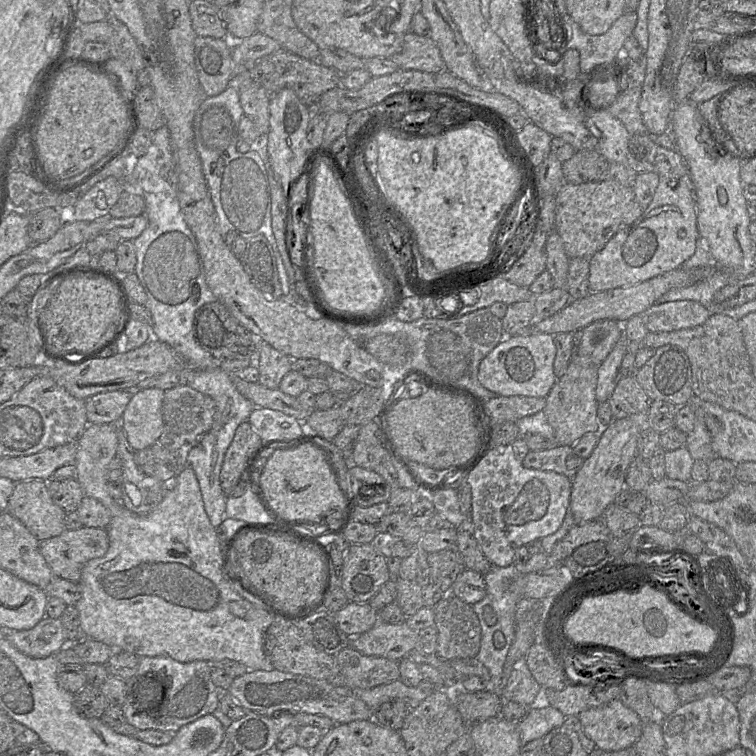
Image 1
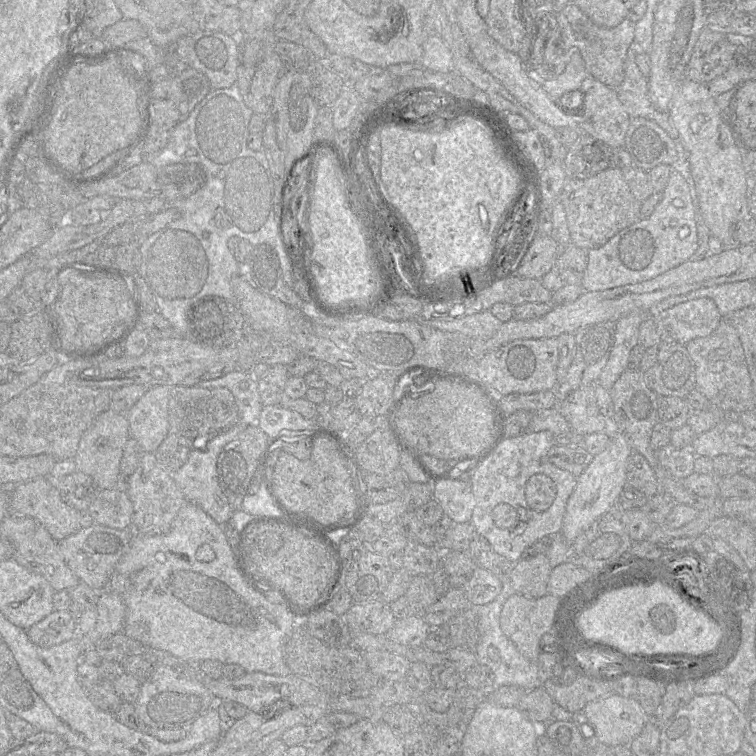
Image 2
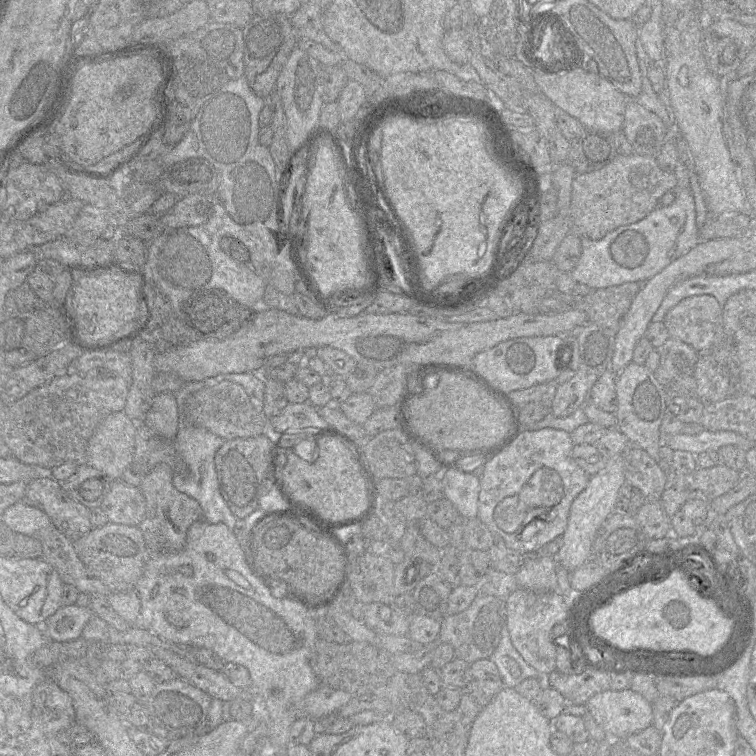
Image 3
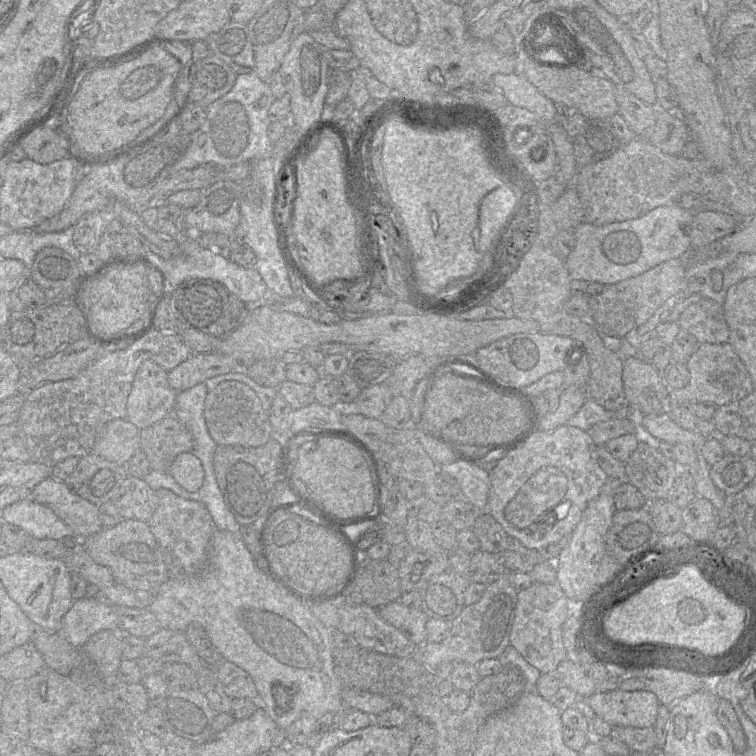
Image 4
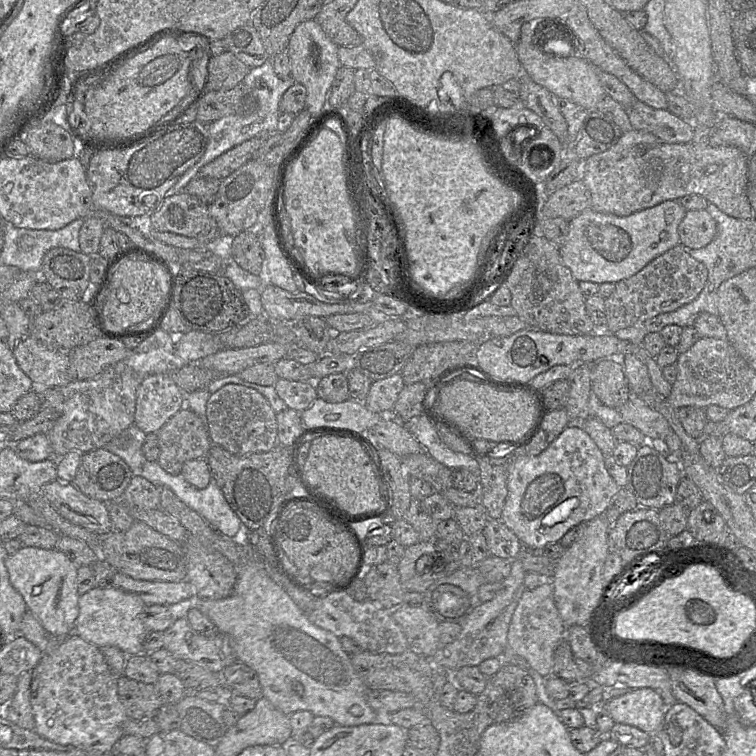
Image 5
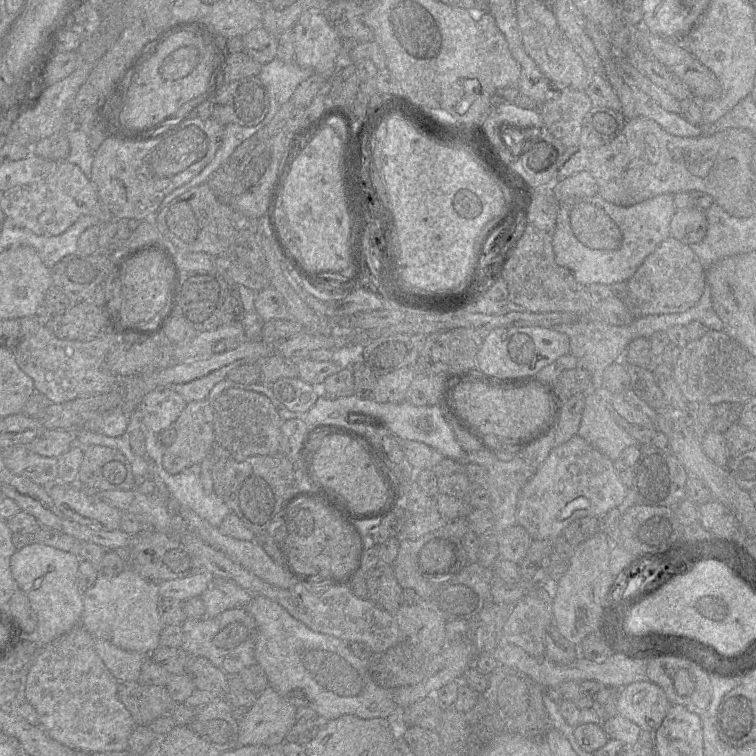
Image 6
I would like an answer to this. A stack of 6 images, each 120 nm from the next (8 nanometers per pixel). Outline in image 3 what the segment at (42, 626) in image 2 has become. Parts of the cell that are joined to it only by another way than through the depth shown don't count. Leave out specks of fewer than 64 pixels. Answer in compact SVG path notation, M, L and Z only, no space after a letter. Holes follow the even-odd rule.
M62 606L45 621L46 637L55 642L76 640L92 615L89 607Z

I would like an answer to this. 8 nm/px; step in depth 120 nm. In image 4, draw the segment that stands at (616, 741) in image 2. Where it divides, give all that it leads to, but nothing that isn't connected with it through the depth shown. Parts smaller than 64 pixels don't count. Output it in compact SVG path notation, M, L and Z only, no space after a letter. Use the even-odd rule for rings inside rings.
M615 689L579 699L586 699L596 716L612 726L652 728L660 707L657 696L649 690Z

